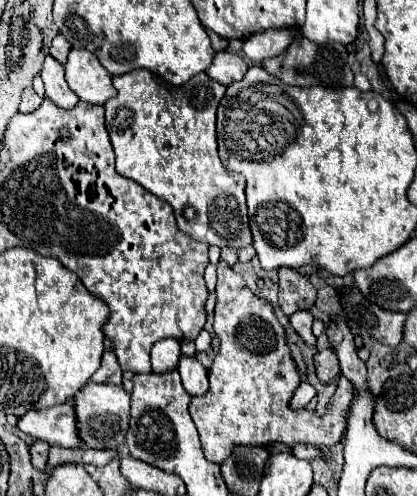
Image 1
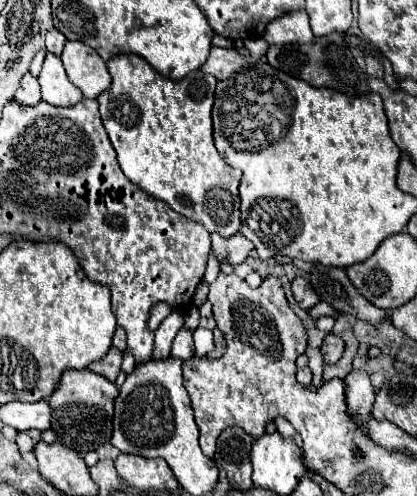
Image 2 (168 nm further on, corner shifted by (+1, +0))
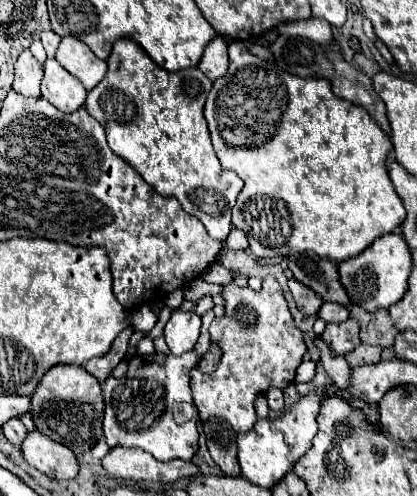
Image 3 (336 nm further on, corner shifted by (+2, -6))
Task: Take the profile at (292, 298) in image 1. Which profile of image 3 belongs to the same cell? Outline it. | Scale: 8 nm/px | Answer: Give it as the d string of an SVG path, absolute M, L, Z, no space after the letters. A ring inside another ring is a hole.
M289 279L289 289L291 289L291 295L297 303L297 309L303 313L303 315L317 315L319 307L323 305L321 297L315 295L315 291L309 291L309 287L301 285L299 281L295 279Z

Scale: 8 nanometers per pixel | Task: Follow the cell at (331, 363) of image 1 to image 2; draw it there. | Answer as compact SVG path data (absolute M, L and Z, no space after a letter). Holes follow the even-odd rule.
M328 333L324 337L324 341L322 341L322 347L320 347L322 355L324 355L324 363L336 363L342 357L344 347L346 347L346 343L344 343L344 339L340 335Z

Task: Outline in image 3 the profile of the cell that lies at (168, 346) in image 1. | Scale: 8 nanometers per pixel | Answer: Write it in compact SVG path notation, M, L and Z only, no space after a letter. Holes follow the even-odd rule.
M143 305L131 315L131 324L135 330L148 332L158 320L157 315L147 306Z

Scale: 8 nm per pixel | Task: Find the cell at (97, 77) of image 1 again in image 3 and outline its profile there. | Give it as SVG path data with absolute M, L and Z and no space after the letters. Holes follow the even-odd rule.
M73 37L61 39L55 59L73 77L81 79L81 83L87 87L87 91L93 91L107 73L107 63L97 59L93 55L93 51L89 51L89 47L85 47L85 43L81 43L79 39L73 39Z

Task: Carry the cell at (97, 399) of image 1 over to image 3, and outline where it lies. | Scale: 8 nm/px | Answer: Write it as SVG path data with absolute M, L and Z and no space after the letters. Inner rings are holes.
M79 365L51 367L41 379L37 391L33 393L31 407L37 431L69 447L75 455L91 451L97 441L103 439L105 401L101 393L101 383L97 383L97 379L93 379L93 375L89 375Z

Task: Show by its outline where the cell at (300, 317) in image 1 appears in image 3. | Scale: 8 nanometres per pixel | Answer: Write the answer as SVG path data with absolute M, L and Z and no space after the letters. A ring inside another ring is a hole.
M323 303L319 313L317 313L325 323L343 323L349 319L349 309L337 303Z

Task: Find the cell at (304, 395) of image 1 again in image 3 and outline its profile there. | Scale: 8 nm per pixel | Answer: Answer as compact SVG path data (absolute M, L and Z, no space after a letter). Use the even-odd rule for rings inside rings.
M303 361L299 367L297 367L297 375L295 375L295 381L297 383L309 383L315 375L315 361Z

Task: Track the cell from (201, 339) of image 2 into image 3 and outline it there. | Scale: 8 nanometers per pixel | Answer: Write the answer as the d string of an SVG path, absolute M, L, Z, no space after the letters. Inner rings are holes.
M187 351L181 357L175 355L135 355L129 361L129 371L125 377L115 379L109 377L103 387L105 397L105 417L103 417L103 433L107 439L107 445L113 449L117 445L121 447L139 447L147 453L151 453L157 461L173 461L183 459L191 461L199 451L199 433L197 433L197 407L191 397L189 385L189 371L201 361L197 351Z

